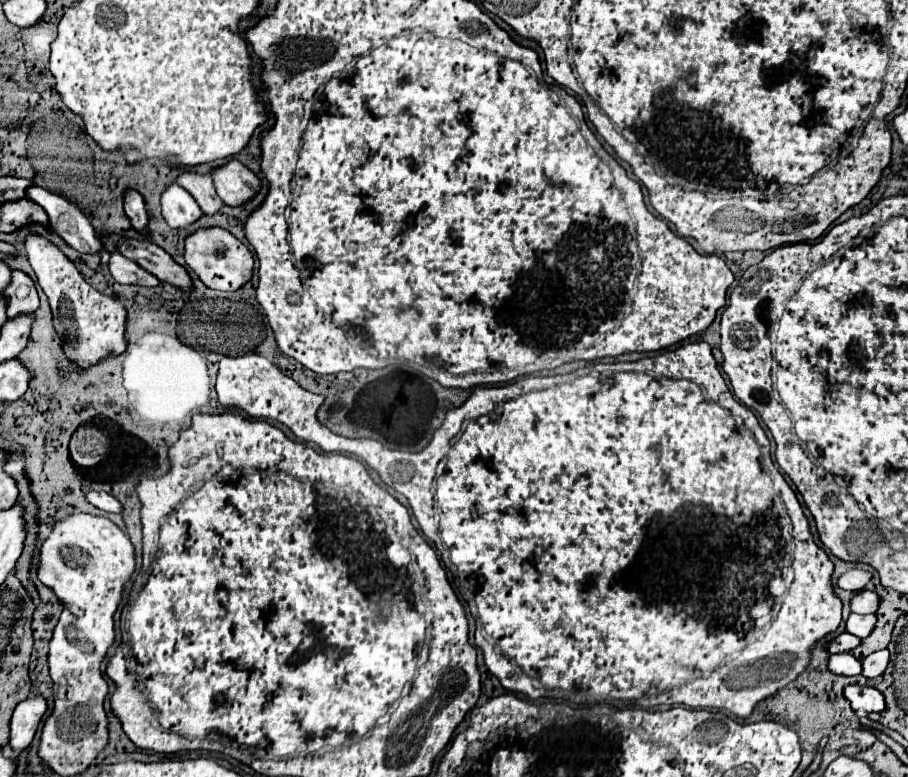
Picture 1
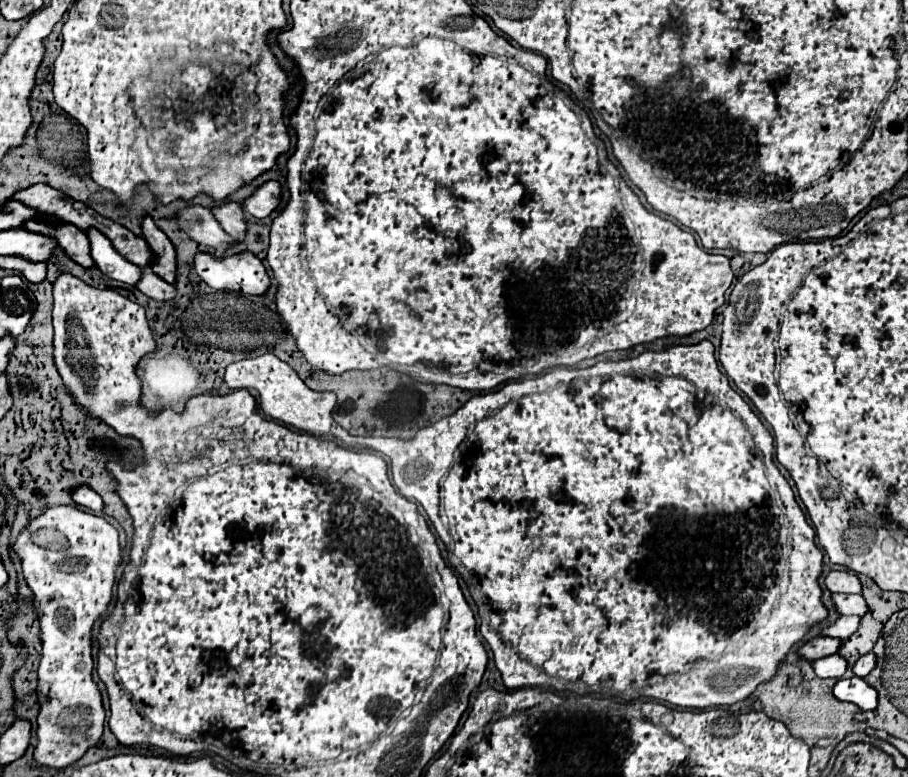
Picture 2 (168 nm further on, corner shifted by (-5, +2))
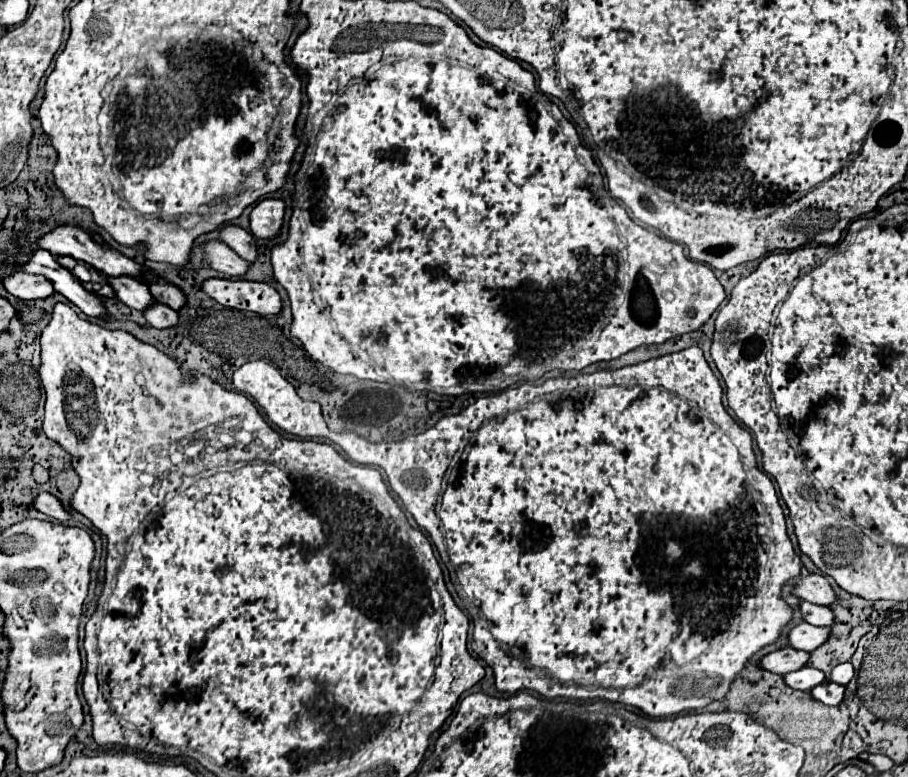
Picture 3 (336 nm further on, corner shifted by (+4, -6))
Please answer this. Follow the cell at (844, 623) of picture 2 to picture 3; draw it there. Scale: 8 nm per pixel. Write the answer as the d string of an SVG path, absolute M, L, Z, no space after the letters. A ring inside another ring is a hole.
M806 622L796 624L790 632L788 632L788 646L792 646L794 650L804 650L804 652L812 652L816 650L822 642L826 642L826 636L830 634L828 626L810 626Z

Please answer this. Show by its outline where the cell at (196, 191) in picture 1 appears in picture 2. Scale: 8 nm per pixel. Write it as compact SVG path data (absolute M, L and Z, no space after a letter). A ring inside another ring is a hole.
M225 200L225 202L215 204L211 208L211 212L229 236L233 236L235 240L243 240L243 236L245 236L245 214L243 214L241 204Z

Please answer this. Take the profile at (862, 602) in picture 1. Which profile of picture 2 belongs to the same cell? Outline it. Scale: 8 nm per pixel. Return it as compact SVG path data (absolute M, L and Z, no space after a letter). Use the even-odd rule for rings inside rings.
M833 594L833 602L839 610L839 614L857 614L865 616L867 602L861 594Z

